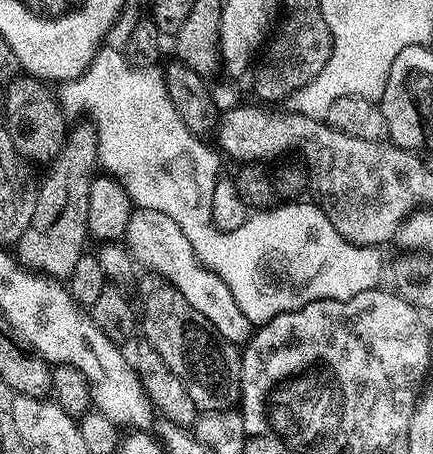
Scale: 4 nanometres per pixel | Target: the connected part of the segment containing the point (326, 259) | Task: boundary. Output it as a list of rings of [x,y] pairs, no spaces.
[[[99,48],[94,62],[75,81],[64,81],[57,86],[58,103],[63,110],[87,109],[94,116],[92,124],[98,136],[98,165],[122,184],[135,206],[160,211],[168,215],[168,219],[176,219],[202,265],[228,283],[232,299],[236,299],[240,311],[248,315],[251,326],[264,325],[276,315],[296,311],[313,301],[347,301],[352,295],[379,288],[381,281],[378,280],[384,277],[384,261],[382,265],[382,257],[378,254],[381,252],[368,245],[353,245],[344,239],[317,204],[278,203],[251,212],[246,222],[234,231],[216,228],[210,221],[213,191],[208,187],[216,177],[210,166],[215,150],[210,150],[203,138],[184,127],[166,90],[166,81],[158,81],[154,73],[130,73],[131,62],[126,57],[125,52]]]

